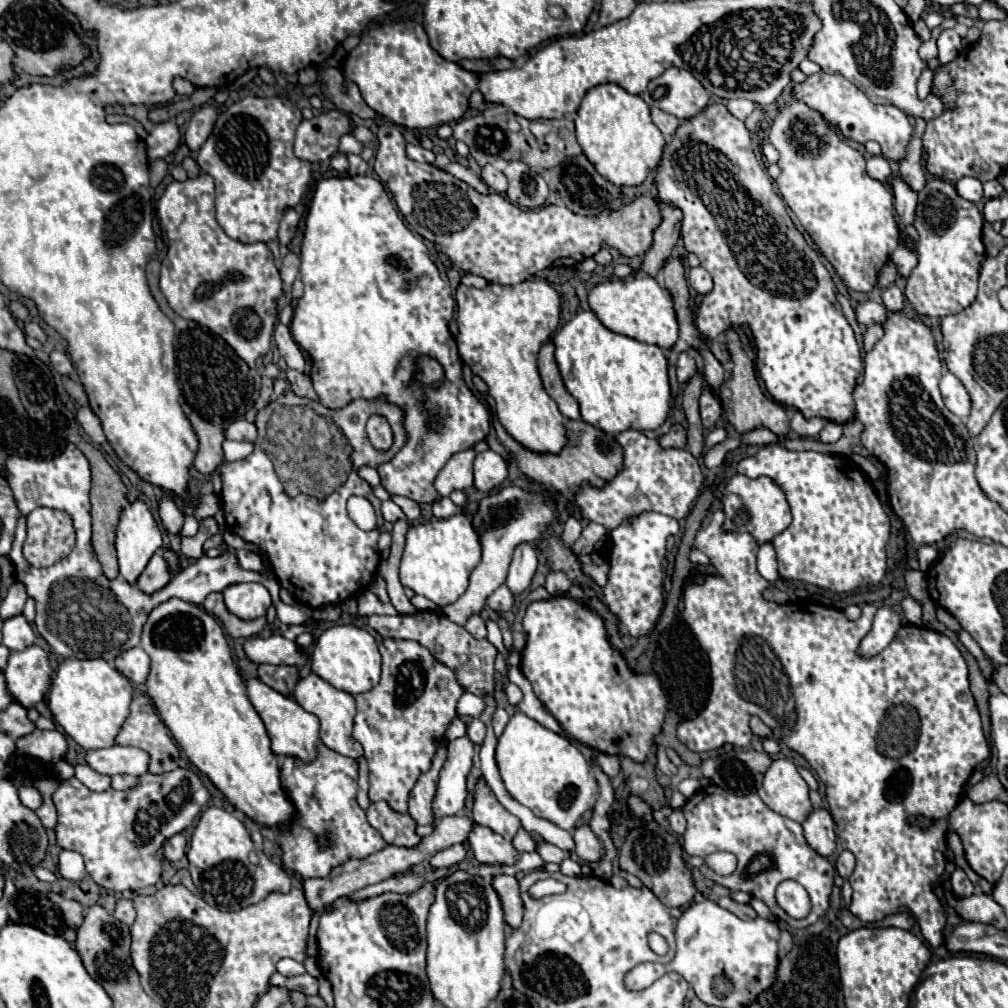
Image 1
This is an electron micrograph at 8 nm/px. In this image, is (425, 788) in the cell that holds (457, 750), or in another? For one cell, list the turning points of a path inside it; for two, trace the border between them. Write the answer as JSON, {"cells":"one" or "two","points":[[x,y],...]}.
{"cells":"two","points":[[435,822],[432,803],[436,794],[439,774],[447,757],[446,743]]}

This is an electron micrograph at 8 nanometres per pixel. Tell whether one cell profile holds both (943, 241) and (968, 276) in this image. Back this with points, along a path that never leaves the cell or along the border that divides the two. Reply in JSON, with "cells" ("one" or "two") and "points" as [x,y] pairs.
{"cells":"one","points":[[963,266]]}

